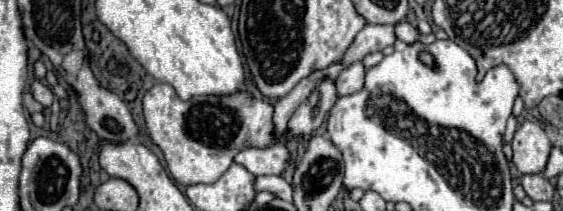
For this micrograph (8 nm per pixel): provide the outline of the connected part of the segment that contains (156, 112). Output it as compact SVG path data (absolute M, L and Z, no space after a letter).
M155 83L143 97L143 115L147 131L153 143L163 151L167 169L171 177L181 185L213 183L217 181L233 163L233 157L245 147L267 147L275 143L273 139L273 107L249 93L235 93L229 97L193 97L191 101L181 101L175 89L167 83Z

